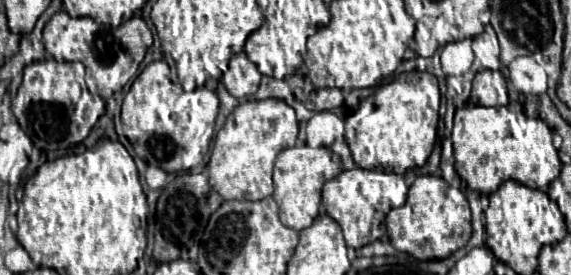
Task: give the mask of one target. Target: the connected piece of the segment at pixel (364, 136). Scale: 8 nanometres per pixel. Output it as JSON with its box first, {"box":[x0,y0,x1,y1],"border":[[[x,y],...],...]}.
{"box":[346,71,440,173],"border":[[[410,71],[380,85],[346,117],[346,141],[356,165],[392,173],[406,173],[408,169],[422,167],[437,140],[438,109],[440,89],[438,79],[432,73]]]}

